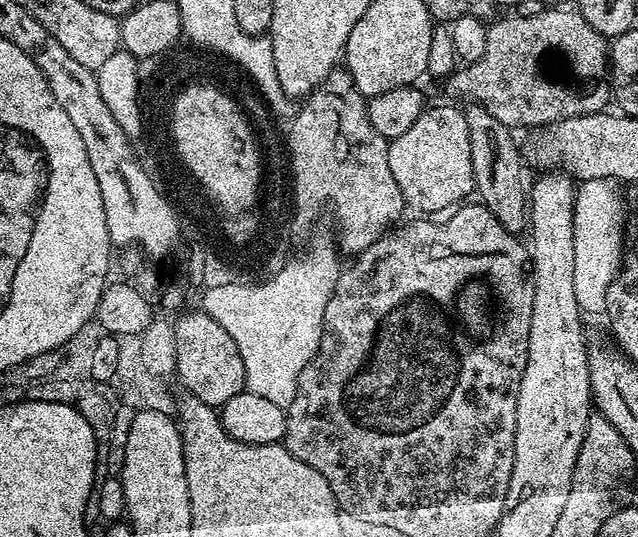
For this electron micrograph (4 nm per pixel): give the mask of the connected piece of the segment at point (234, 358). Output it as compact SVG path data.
M202 309L188 311L172 327L176 346L176 374L178 383L185 387L188 395L206 401L206 405L217 409L223 407L230 397L245 390L246 369L242 365L242 353L234 345L234 337L214 321Z

